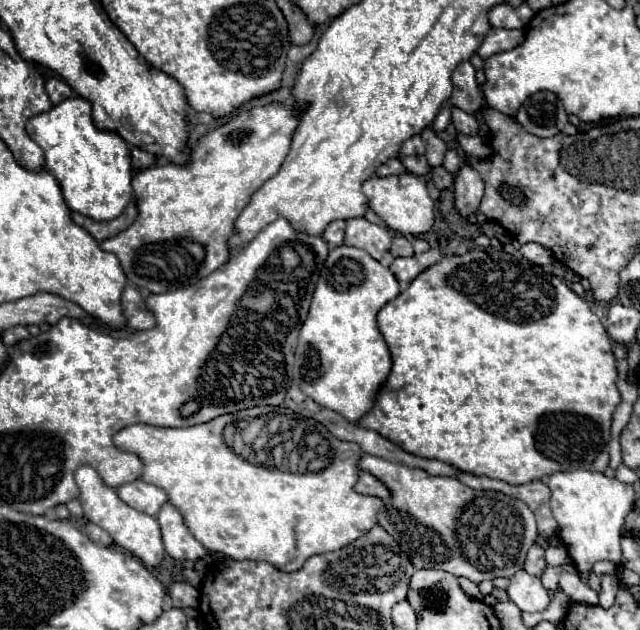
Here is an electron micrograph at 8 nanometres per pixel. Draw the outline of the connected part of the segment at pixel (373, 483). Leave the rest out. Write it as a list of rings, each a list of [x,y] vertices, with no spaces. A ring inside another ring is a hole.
[[[361,472],[359,474],[359,480],[357,480],[357,484],[355,484],[355,490],[359,492],[359,494],[367,494],[367,496],[377,496],[377,498],[381,498],[381,500],[389,500],[389,490],[375,478],[375,476],[371,476],[371,474],[367,474],[367,472]]]

